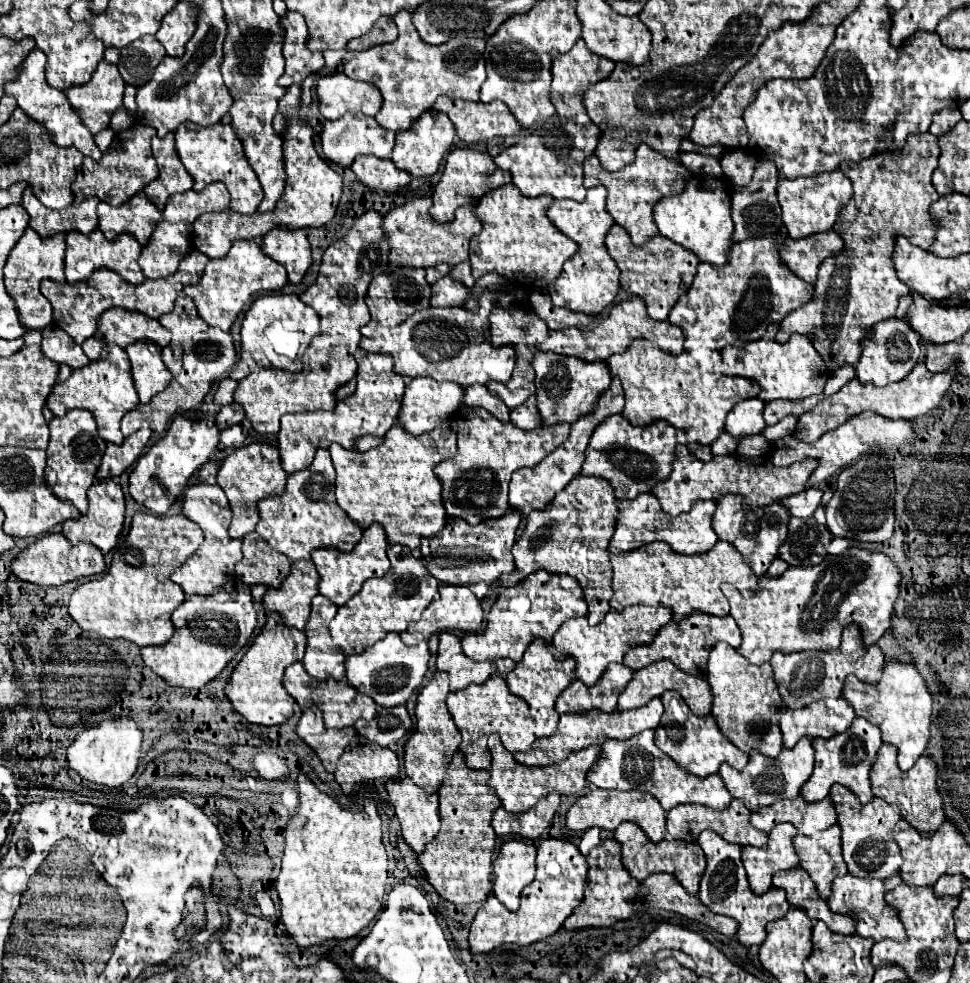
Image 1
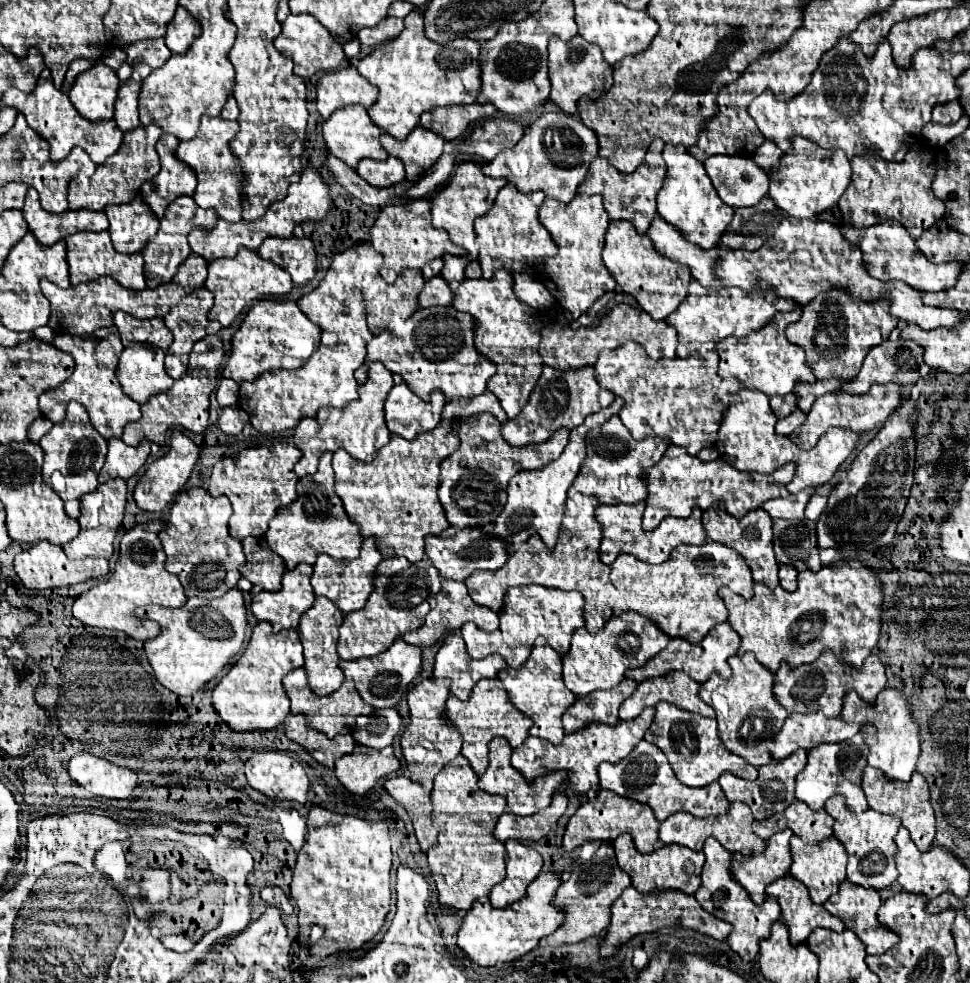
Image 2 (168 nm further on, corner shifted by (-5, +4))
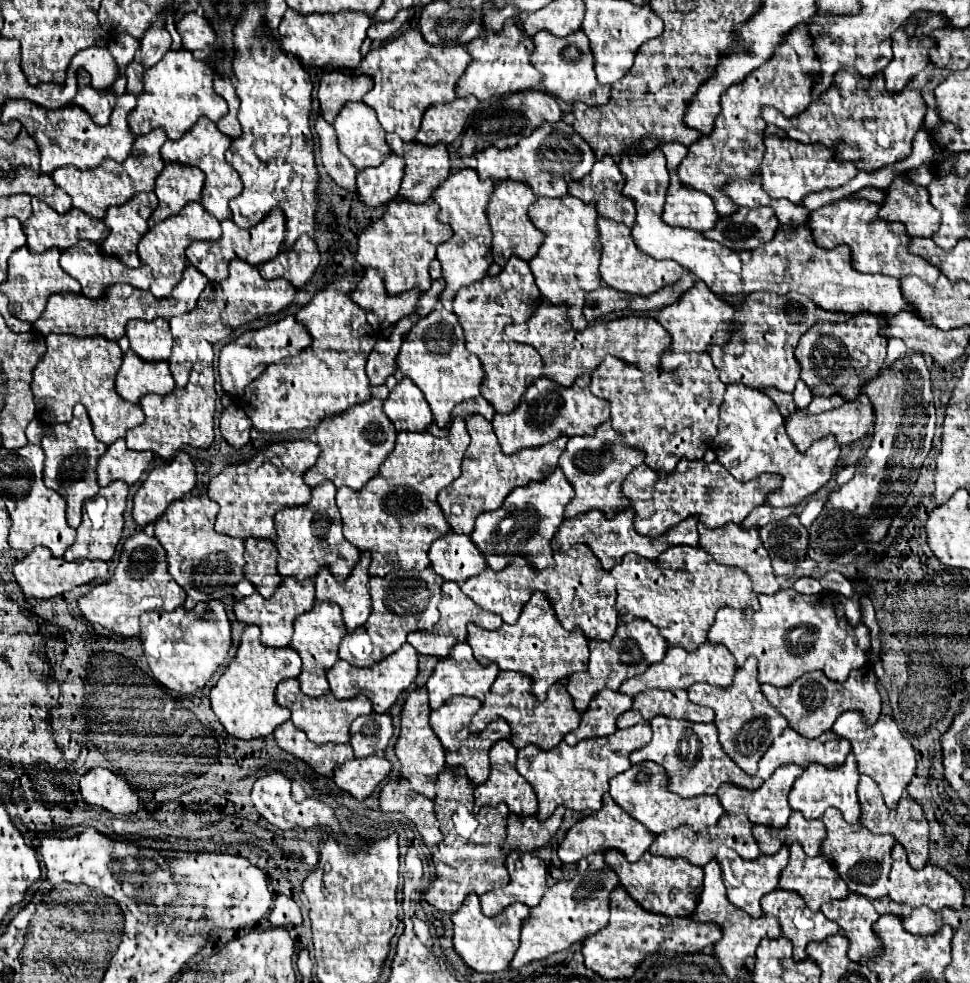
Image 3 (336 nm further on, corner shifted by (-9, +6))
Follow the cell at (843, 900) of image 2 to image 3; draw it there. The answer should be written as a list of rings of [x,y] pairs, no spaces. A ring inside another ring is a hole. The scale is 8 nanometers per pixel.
[[[849,894],[843,900],[827,902],[825,906],[821,906],[821,912],[827,918],[835,920],[849,940],[849,960],[859,962],[861,956],[875,958],[881,952],[881,942],[873,932],[873,924],[877,922],[879,914],[875,912],[869,898]]]

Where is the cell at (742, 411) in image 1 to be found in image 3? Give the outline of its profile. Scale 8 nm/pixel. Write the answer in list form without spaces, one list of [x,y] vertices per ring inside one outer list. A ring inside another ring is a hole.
[[[729,384],[719,412],[719,434],[713,440],[713,452],[717,462],[721,462],[735,480],[751,480],[763,472],[783,476],[783,486],[773,490],[765,502],[773,508],[781,508],[797,506],[825,486],[833,476],[841,448],[833,436],[827,436],[813,442],[805,454],[799,454],[785,432],[783,416],[779,414],[777,406],[759,390]]]

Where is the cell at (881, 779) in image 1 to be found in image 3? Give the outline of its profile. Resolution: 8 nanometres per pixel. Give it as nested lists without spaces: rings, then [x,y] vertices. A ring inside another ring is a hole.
[[[861,776],[857,794],[859,794],[859,804],[861,804],[861,820],[859,820],[861,826],[865,826],[873,834],[891,834],[905,848],[907,862],[915,870],[921,870],[921,866],[925,866],[929,858],[929,824],[923,818],[921,806],[913,800],[903,798],[895,810],[889,810],[881,798],[877,782],[873,782],[873,778],[869,776]]]

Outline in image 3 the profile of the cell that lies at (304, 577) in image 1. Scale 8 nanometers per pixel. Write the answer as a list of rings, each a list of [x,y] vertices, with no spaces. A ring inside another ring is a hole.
[[[283,578],[279,588],[275,590],[273,598],[265,600],[261,594],[251,594],[247,598],[235,600],[233,612],[237,622],[241,624],[255,624],[261,628],[261,644],[271,646],[271,648],[285,648],[289,644],[289,638],[293,636],[293,622],[299,614],[311,610],[315,604],[315,586],[313,580],[293,580],[293,578]]]

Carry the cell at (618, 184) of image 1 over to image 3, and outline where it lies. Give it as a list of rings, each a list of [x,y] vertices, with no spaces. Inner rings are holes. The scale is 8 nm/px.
[[[613,158],[597,160],[593,170],[569,184],[569,194],[581,202],[595,202],[599,216],[611,218],[625,226],[635,224],[635,206],[619,190],[623,188],[623,176]]]

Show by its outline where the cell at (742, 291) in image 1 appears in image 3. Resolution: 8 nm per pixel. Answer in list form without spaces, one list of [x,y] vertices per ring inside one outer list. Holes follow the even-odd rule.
[[[698,281],[687,290],[678,302],[655,312],[655,320],[669,332],[671,336],[671,346],[669,350],[661,356],[661,370],[671,370],[671,354],[695,354],[695,352],[705,352],[713,345],[723,346],[731,332],[737,328],[731,322],[735,308],[723,300],[719,300],[703,281]]]

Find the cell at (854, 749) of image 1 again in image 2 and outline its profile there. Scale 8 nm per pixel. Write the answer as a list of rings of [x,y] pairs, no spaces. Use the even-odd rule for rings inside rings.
[[[865,728],[865,732],[857,732],[857,740],[847,740],[845,744],[819,744],[819,748],[813,748],[809,752],[809,762],[801,774],[797,774],[797,800],[805,802],[811,810],[821,810],[825,800],[843,794],[847,798],[847,806],[853,812],[865,812],[869,808],[865,800],[865,792],[861,788],[861,772],[867,766],[867,748],[865,748],[865,736],[871,736],[873,728]]]

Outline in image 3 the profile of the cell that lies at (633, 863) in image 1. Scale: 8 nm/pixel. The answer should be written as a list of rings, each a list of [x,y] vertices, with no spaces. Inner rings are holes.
[[[609,850],[605,852],[605,864],[617,872],[619,882],[627,890],[627,894],[649,912],[675,918],[675,916],[689,916],[697,906],[697,898],[703,886],[703,870],[691,866],[683,858],[671,860],[671,858],[653,856],[649,860],[637,860],[631,864],[625,860],[621,852]]]

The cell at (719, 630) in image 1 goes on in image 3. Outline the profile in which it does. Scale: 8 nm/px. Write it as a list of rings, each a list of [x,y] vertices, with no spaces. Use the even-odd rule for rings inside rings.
[[[705,642],[703,646],[699,646],[693,652],[685,652],[681,646],[671,646],[667,650],[663,662],[649,666],[643,674],[639,674],[635,678],[629,678],[629,682],[625,682],[619,692],[635,698],[639,692],[643,692],[647,688],[659,688],[659,690],[685,688],[687,690],[695,682],[707,682],[707,684],[713,684],[719,688],[727,688],[733,682],[735,672],[737,672],[735,658],[729,654],[729,650],[725,646],[715,646],[711,642]]]

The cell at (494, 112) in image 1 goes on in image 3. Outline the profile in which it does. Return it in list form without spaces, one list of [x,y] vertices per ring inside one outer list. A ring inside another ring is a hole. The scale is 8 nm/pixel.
[[[457,98],[457,102],[449,102],[445,106],[429,106],[423,114],[421,130],[413,142],[421,142],[425,146],[433,146],[439,142],[453,144],[463,132],[465,120],[469,116],[469,98]]]

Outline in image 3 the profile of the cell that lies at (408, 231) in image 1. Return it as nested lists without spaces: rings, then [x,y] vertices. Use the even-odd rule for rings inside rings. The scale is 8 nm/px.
[[[391,200],[385,214],[377,222],[369,224],[359,236],[355,260],[359,266],[373,266],[383,272],[387,294],[401,294],[413,288],[427,292],[431,288],[429,264],[435,260],[437,246],[447,242],[453,234],[449,224],[441,224],[437,220],[437,212],[439,206],[435,202],[413,204],[405,200]]]

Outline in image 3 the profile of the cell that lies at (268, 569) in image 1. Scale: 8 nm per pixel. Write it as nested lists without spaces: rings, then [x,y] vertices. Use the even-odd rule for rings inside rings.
[[[261,538],[245,540],[243,574],[263,598],[273,596],[281,582],[281,576],[277,574],[277,550],[271,540]]]

